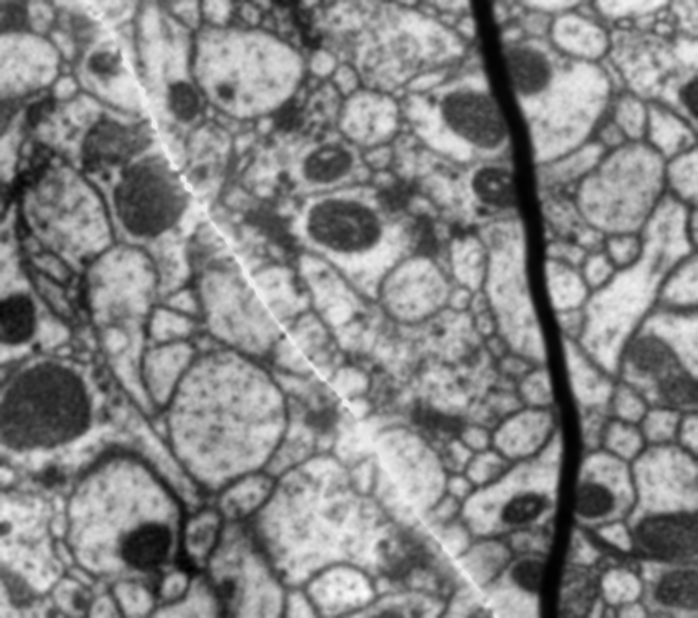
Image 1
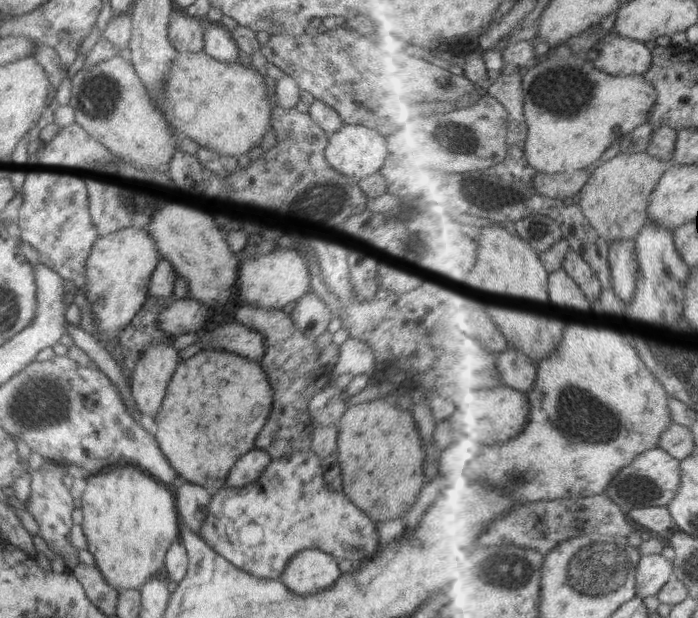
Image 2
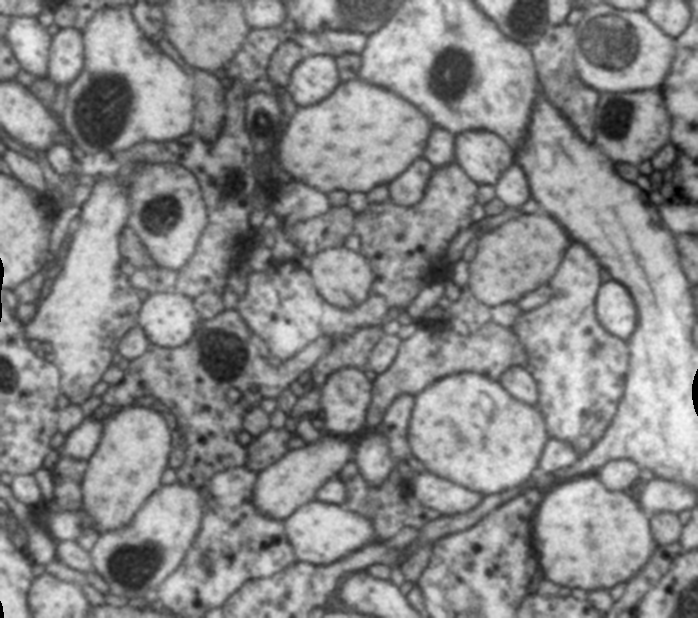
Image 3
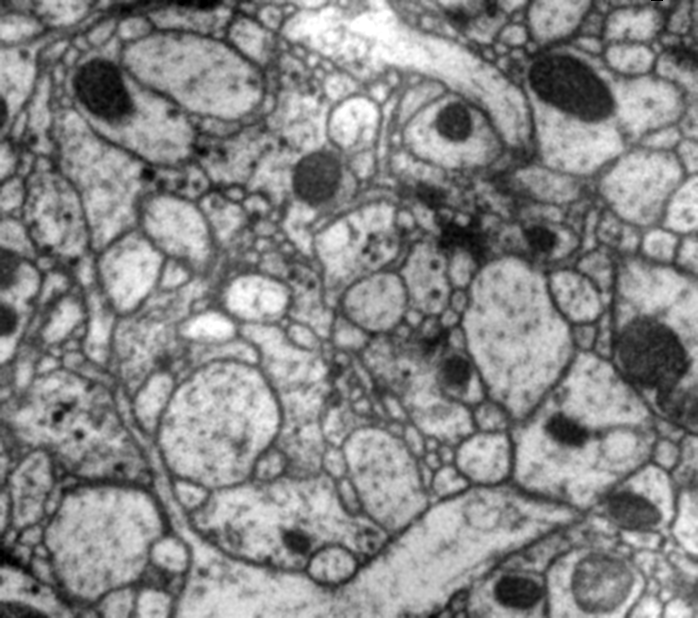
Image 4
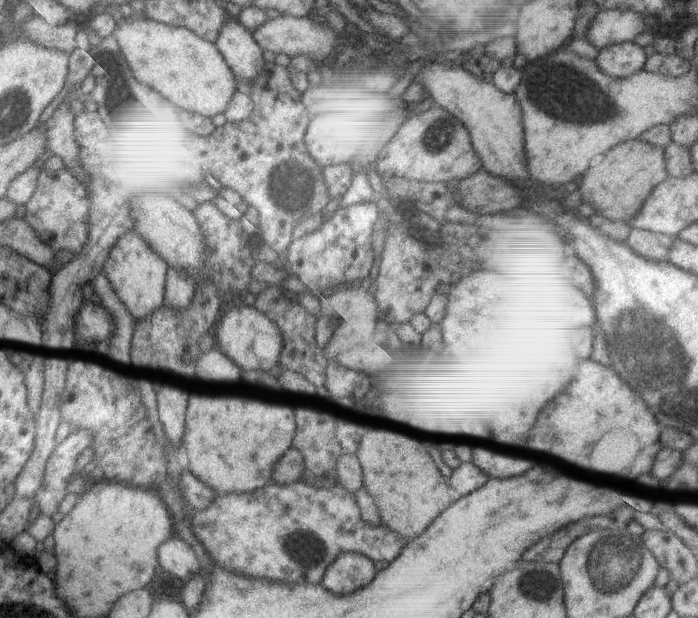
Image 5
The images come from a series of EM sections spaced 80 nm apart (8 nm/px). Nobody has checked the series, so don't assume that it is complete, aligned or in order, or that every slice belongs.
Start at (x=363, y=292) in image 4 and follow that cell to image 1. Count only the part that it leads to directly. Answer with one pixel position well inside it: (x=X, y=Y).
(x=417, y=290)

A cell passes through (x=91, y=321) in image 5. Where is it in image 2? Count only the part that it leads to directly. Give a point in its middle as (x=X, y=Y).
(x=48, y=328)

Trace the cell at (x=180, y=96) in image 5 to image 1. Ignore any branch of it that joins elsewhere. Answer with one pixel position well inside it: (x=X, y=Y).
(x=252, y=74)

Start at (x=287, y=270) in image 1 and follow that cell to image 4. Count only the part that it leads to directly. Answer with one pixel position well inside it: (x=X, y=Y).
(x=256, y=298)

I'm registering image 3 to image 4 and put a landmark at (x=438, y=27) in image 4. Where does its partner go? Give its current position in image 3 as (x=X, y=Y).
(x=69, y=239)

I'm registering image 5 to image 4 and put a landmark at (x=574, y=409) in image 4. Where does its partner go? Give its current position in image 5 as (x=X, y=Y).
(x=573, y=415)

